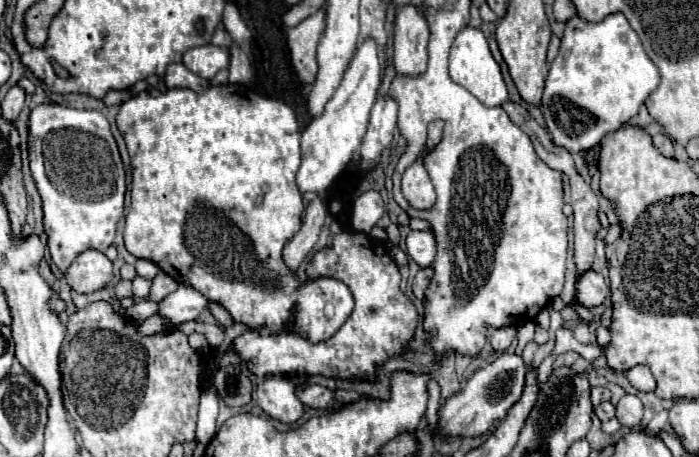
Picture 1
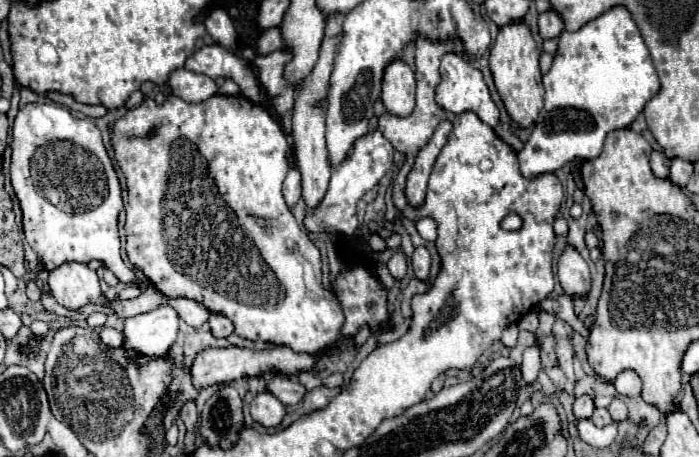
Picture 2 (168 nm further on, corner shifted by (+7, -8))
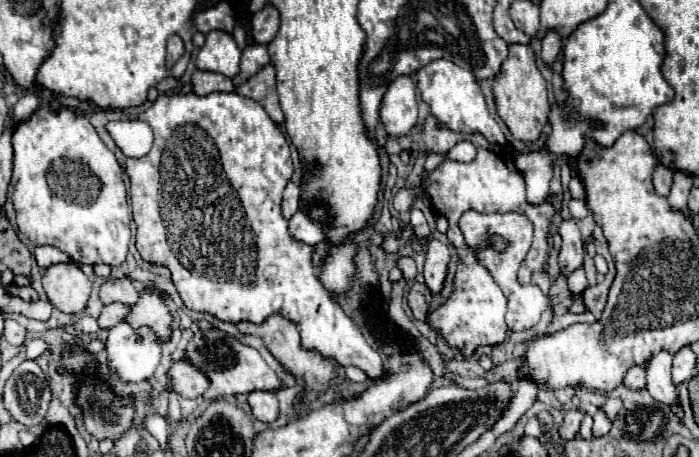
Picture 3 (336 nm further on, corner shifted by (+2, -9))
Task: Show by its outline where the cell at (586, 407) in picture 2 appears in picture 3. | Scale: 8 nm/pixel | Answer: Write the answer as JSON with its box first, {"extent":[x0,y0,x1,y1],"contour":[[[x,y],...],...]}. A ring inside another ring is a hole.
{"extent":[558,410,584,440],"contour":[[[570,410],[566,416],[564,416],[564,422],[562,426],[558,428],[558,434],[562,440],[572,440],[576,434],[578,434],[578,428],[580,428],[580,420],[582,420],[584,412],[582,410]]]}

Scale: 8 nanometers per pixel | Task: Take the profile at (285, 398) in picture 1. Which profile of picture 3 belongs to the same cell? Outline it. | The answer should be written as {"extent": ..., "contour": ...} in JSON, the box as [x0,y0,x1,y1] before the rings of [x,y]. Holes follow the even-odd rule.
{"extent":[248,390,278,422],"contour":[[[266,390],[250,392],[248,404],[252,408],[252,414],[262,422],[274,422],[278,418],[278,400],[272,392]]]}

